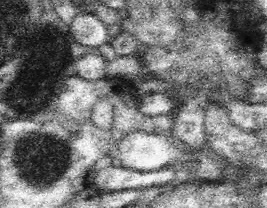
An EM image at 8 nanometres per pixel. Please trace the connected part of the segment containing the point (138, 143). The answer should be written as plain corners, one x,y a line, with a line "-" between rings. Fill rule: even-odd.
133,130
117,142
116,156
120,158
122,167
140,172
152,172
168,166
179,167
197,156
192,149
178,149
173,141
160,133

